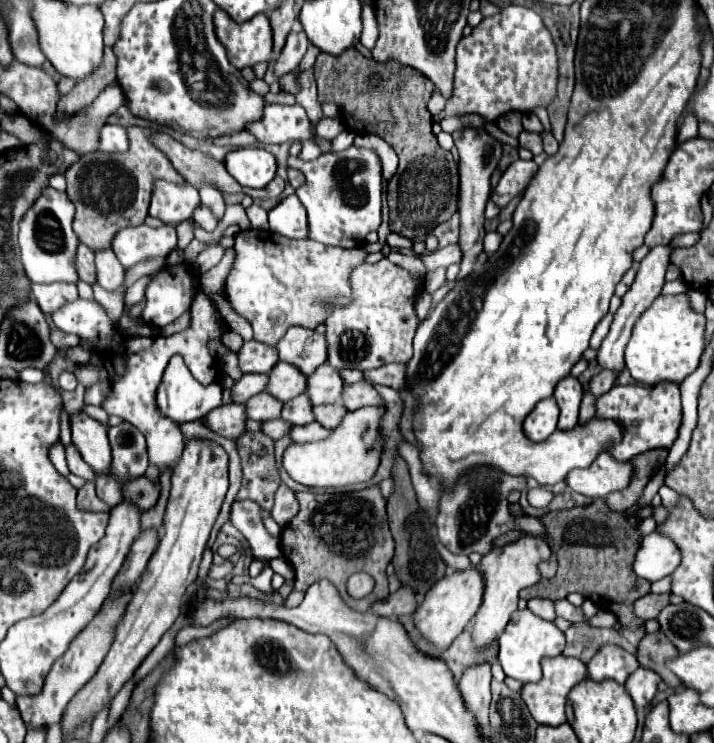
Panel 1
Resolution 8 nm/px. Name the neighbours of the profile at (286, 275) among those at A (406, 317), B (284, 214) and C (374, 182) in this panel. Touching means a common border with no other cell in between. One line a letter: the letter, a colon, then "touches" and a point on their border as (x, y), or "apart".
A: touches (348, 286)
B: touches (285, 236)
C: touches (333, 245)

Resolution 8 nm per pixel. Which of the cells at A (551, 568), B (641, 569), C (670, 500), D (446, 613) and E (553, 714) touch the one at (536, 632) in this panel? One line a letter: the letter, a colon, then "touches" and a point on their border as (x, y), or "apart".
A: apart
B: apart
C: apart
D: apart
E: touches (541, 668)

